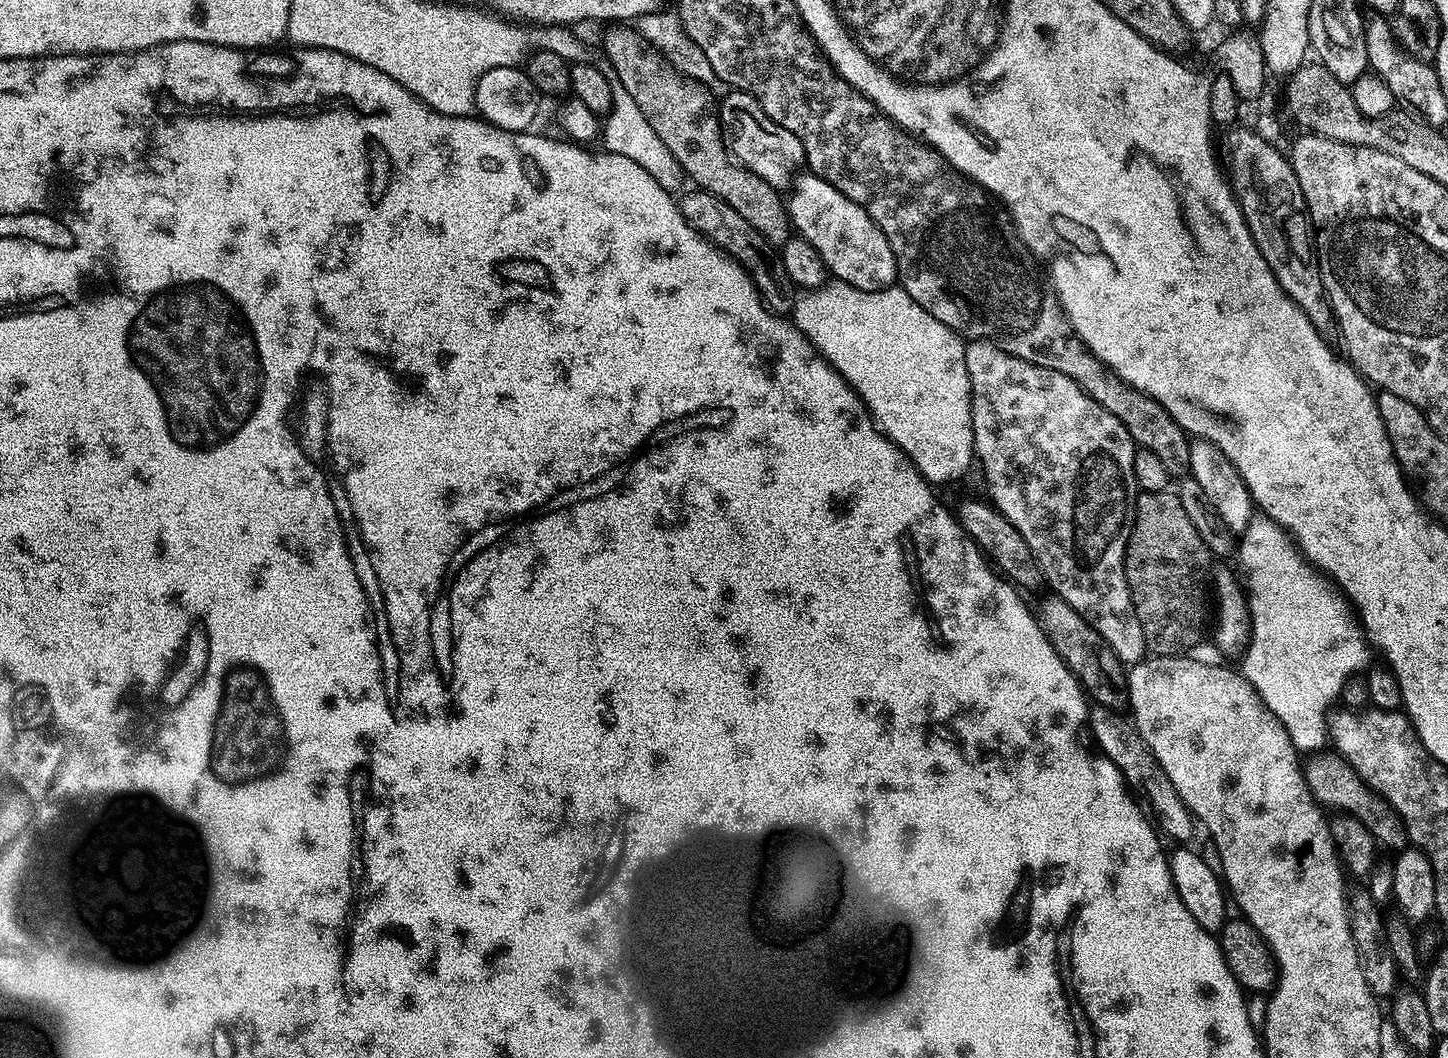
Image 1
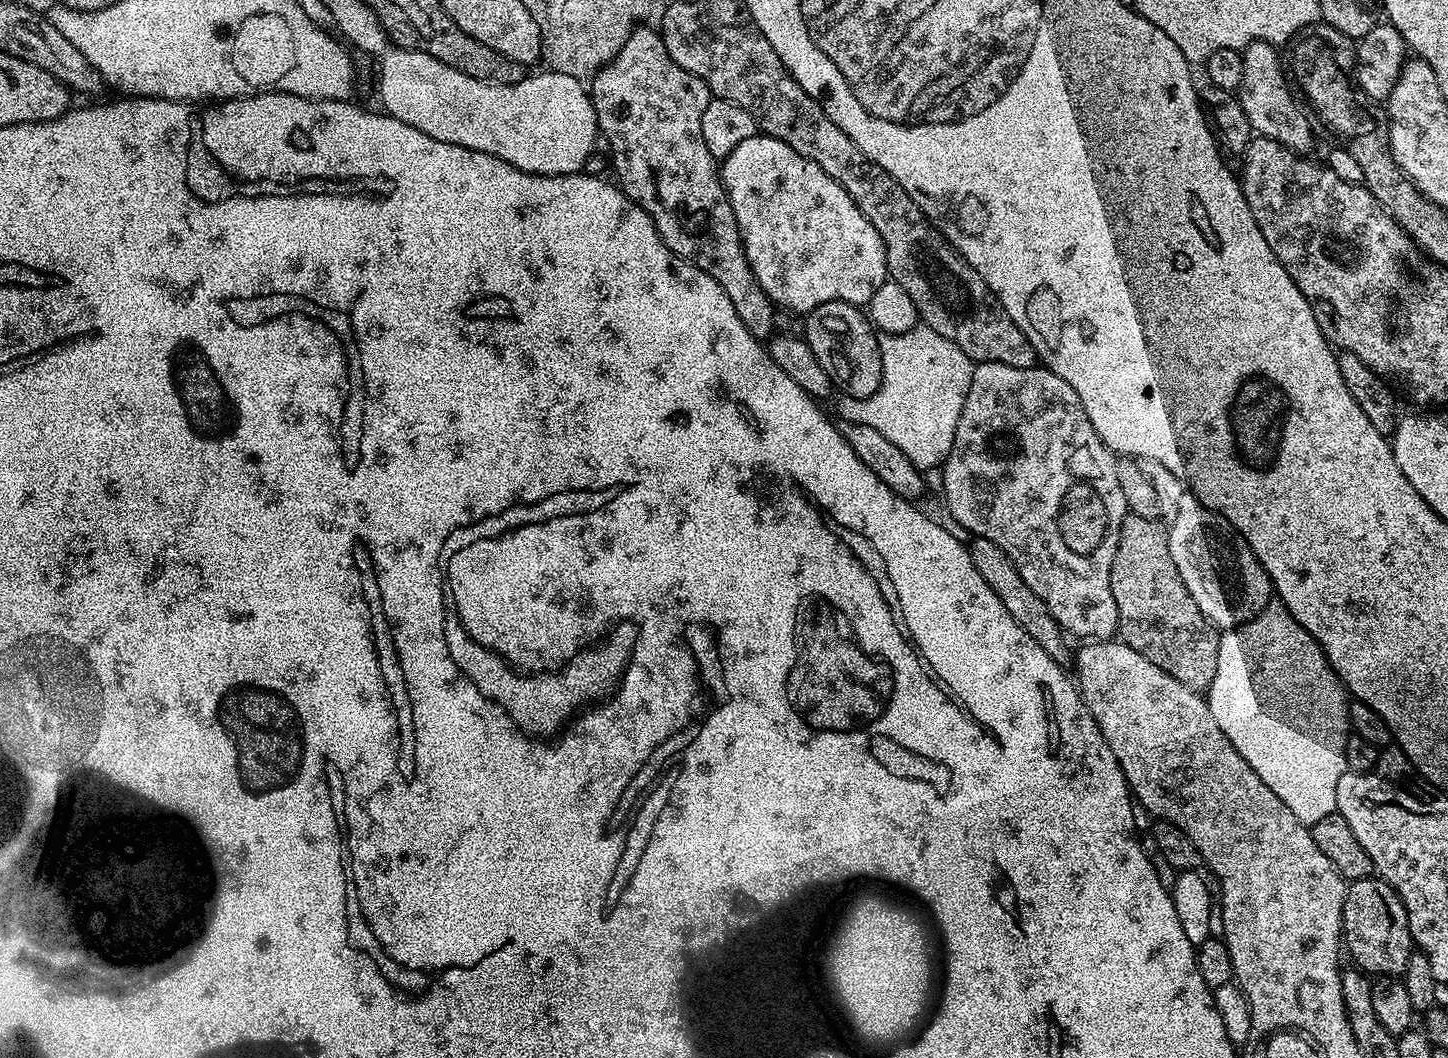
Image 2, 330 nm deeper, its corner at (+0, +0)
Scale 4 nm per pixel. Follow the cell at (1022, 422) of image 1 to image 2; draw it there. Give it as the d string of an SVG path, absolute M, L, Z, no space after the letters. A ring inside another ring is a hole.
M977 363L973 367L970 390L966 394L966 402L962 406L962 418L958 418L958 430L954 430L954 446L948 456L952 459L952 464L942 465L942 478L944 479L944 500L948 503L949 514L966 531L972 532L973 537L981 536L1002 546L1002 550L1012 560L1018 574L1022 574L1022 582L1026 582L1026 586L1030 586L1030 590L1034 590L1034 594L1038 594L1038 598L1042 598L1042 602L1046 602L1050 614L1054 614L1054 618L1069 637L1081 636L1079 639L1084 642L1113 639L1117 635L1120 623L1118 622L1118 606L1114 602L1114 594L1110 590L1110 566L1114 562L1114 554L1118 550L1120 527L1124 517L1129 515L1129 510L1118 484L1115 469L1117 453L1111 452L1102 442L1102 438L1098 438L1098 430L1094 430L1094 426L1090 426L1090 418L1086 418L1086 410L1082 410L1082 402L1078 398L1078 394L1074 394L1074 386L1070 386L1070 382L1058 378L1058 374L1054 374L1043 366L1019 368L1003 364L1001 368L987 368L985 364ZM996 380L1004 380L1004 384L1000 384L1000 392L996 392ZM999 432L1005 432L1006 435L1016 439L1020 453L1013 460L999 460L988 449L988 443Z

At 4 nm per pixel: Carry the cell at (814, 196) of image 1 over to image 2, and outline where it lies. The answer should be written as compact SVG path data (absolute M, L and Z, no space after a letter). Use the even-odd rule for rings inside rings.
M763 134L746 138L746 142L742 142L742 146L734 146L734 150L730 150L730 154L723 157L719 170L720 178L724 181L724 189L730 198L730 206L734 210L734 218L738 222L738 230L742 238L744 253L750 262L750 270L754 274L758 286L762 286L762 290L769 296L777 309L788 314L807 314L815 310L819 304L835 300L864 306L889 279L888 252L884 249L882 238L878 234L878 230L874 230L874 226L870 226L866 214L862 214L862 210L858 210L854 198L850 198L850 194L846 194L846 190L842 190L842 186L838 182L834 182L834 178L830 178L830 174L826 174L826 170L822 170L817 164L795 152L786 142Z

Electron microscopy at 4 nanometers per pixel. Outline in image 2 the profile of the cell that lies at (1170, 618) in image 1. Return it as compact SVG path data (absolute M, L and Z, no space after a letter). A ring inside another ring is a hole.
M1131 514L1124 517L1120 527L1118 550L1110 566L1110 590L1118 606L1118 636L1122 643L1138 650L1142 658L1150 658L1150 662L1166 670L1170 678L1178 678L1182 686L1201 694L1207 693L1214 682L1214 670L1218 670L1220 641L1212 625L1204 619L1202 610L1198 610L1198 602L1190 598L1190 590L1186 590L1186 582L1182 582L1174 566L1174 558L1170 558L1168 533L1159 519L1151 520Z

